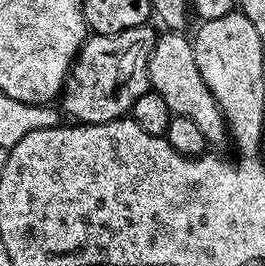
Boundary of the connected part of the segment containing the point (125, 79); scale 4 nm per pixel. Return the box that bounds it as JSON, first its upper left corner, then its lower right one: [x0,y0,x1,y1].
[61,23,157,124]

